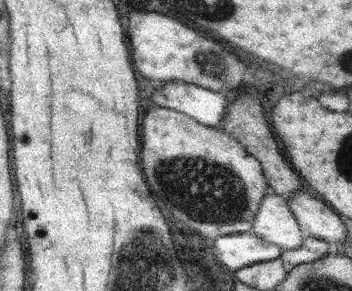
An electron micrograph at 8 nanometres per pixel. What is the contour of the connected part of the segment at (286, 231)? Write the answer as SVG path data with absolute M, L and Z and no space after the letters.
M276 192L265 195L260 202L260 210L254 216L252 232L283 250L296 250L304 242L305 236L288 208L286 197Z

